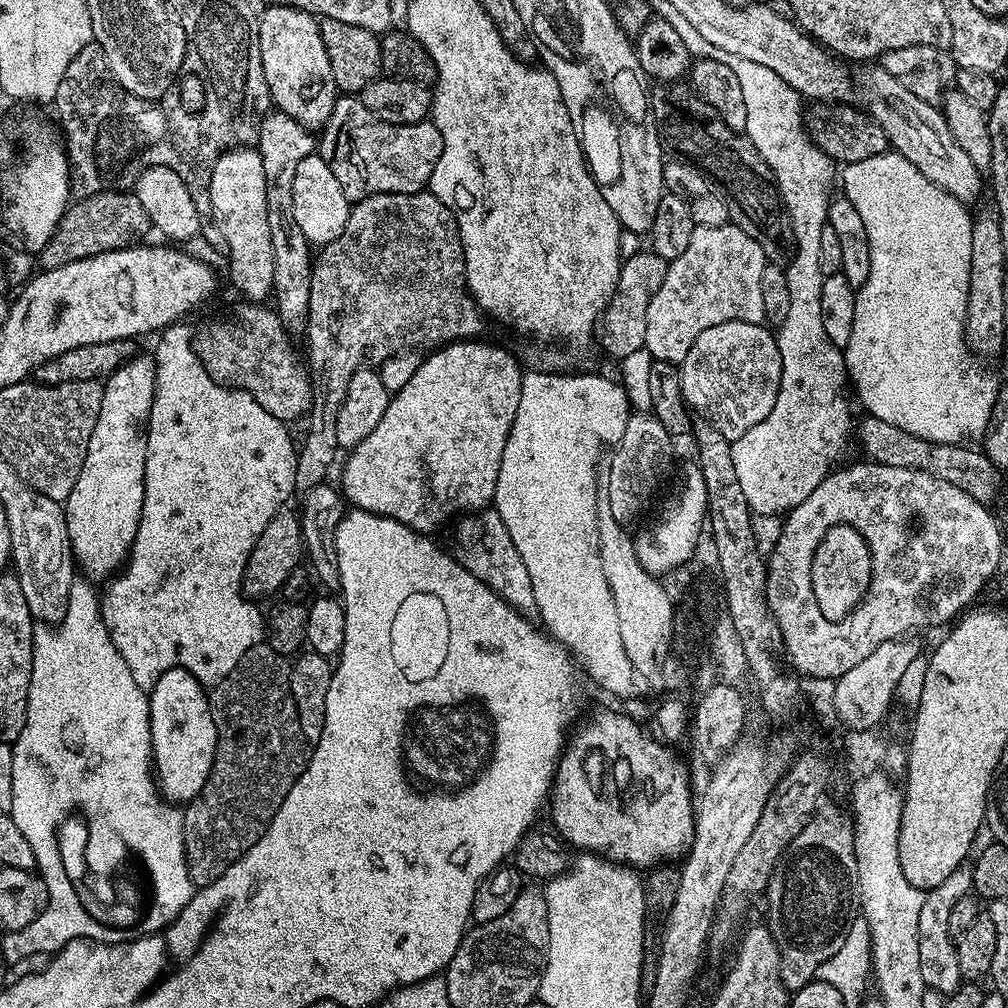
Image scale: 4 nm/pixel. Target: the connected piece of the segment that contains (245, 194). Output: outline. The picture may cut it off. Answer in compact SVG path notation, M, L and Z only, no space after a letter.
M252 146L230 148L211 161L206 181L208 206L214 226L228 243L226 259L232 271L232 284L248 302L264 302L273 295L274 250L270 230L266 180L262 174L262 158Z

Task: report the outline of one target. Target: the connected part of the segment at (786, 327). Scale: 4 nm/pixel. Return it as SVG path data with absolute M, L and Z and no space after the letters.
M789 292L790 303L789 311L786 319L777 327L775 338L776 345L779 350L780 358L780 382L778 396L775 398L774 408L770 410L770 414L758 425L752 426L742 437L731 441L731 457L733 459L734 474L741 485L742 494L746 497L747 506L753 512L753 515L759 516L778 516L785 515L797 506L801 505L818 488L822 481L828 476L829 472L835 467L834 462L837 460L840 452L846 444L846 436L850 428L850 408L844 394L848 392L848 379L845 370L845 362L843 351L832 342L823 329L822 310L821 310L821 294L819 292Z

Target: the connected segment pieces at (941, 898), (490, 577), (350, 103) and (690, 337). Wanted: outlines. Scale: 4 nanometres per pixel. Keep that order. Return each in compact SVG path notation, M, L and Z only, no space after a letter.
M965 862L946 878L938 887L931 889L925 895L922 902L922 914L918 919L918 955L919 969L922 970L922 978L929 989L932 988L939 994L947 993L955 989L961 983L960 959L956 953L957 941L950 934L950 914L954 914L954 906L958 898L969 895L972 887L973 865Z
M489 506L479 512L465 514L455 521L456 552L454 559L460 563L478 582L490 586L494 594L498 594L512 608L528 614L535 609L532 597L530 578L526 574L526 566L522 566L522 558L518 558L518 550L514 550L514 542L510 542L510 534L497 514L495 507Z
M356 94L337 95L334 110L318 136L318 154L327 162L330 174L334 174L349 202L374 194L414 194L425 191L441 152L442 138L431 119L419 120L416 124L391 124L370 114Z
M731 222L722 225L693 227L686 250L682 250L682 254L678 254L678 258L674 258L669 263L666 270L666 278L662 278L662 286L658 286L658 294L654 294L654 298L650 298L650 306L646 306L646 340L643 348L651 354L653 360L661 360L667 364L679 366L686 358L690 346L694 346L694 338L698 338L698 334L702 334L702 330L710 330L710 326L722 326L722 322L734 322L737 320L738 322L748 322L750 324L765 323L762 306L762 272L766 265L764 247L765 245L761 241L755 240L750 234L746 234L739 226Z

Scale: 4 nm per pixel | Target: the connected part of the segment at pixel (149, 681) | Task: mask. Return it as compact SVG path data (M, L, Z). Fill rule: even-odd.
M177 322L170 327L163 329L155 337L156 352L154 359L156 362L156 385L154 386L154 402L148 415L146 425L146 439L144 442L144 497L142 498L142 514L138 522L136 537L132 542L131 549L123 565L122 573L116 574L107 581L108 589L100 596L100 616L104 620L106 630L118 650L122 654L122 662L132 671L132 677L138 687L151 690L154 682L166 670L171 668L181 668L186 670L196 680L214 686L250 650L253 646L261 643L266 636L266 620L255 608L253 601L245 597L244 589L240 583L244 578L244 567L266 526L276 513L285 507L284 504L292 496L292 491L297 491L296 483L296 452L292 440L288 437L289 425L283 420L274 418L274 414L266 414L250 394L246 394L237 388L226 388L219 384L202 366L198 354L192 349L193 325L188 322Z

